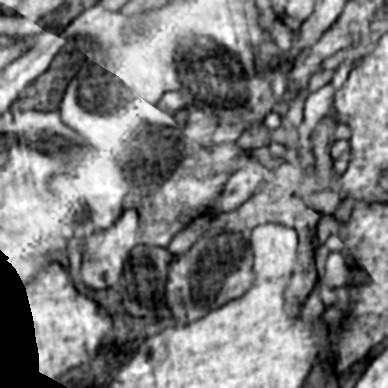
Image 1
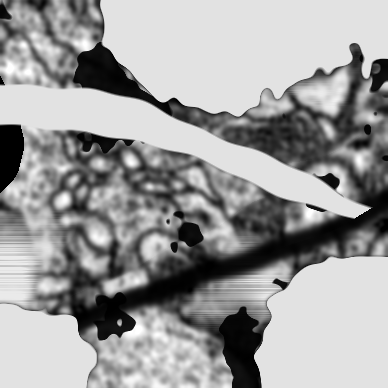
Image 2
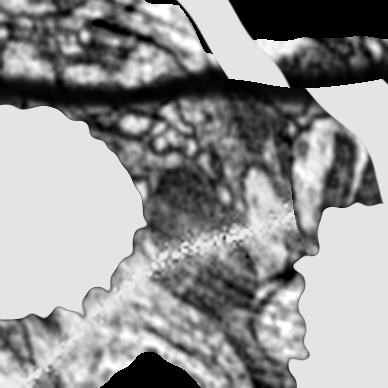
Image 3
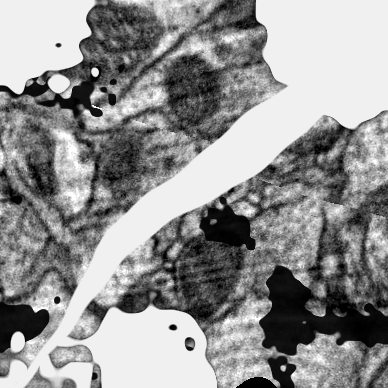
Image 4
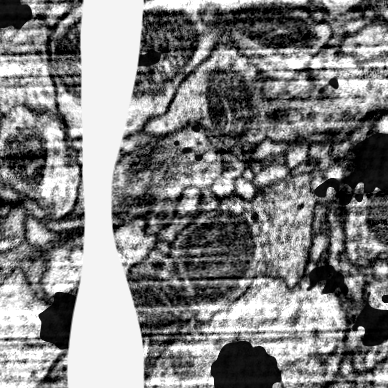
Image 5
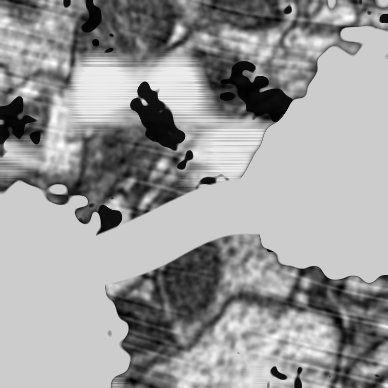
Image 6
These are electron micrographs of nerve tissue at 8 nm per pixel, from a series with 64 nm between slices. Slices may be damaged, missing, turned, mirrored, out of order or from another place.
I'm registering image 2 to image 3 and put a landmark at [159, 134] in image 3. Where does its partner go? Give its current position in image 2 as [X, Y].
[186, 196]

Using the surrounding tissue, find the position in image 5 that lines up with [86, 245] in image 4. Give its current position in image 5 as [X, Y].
[62, 248]

